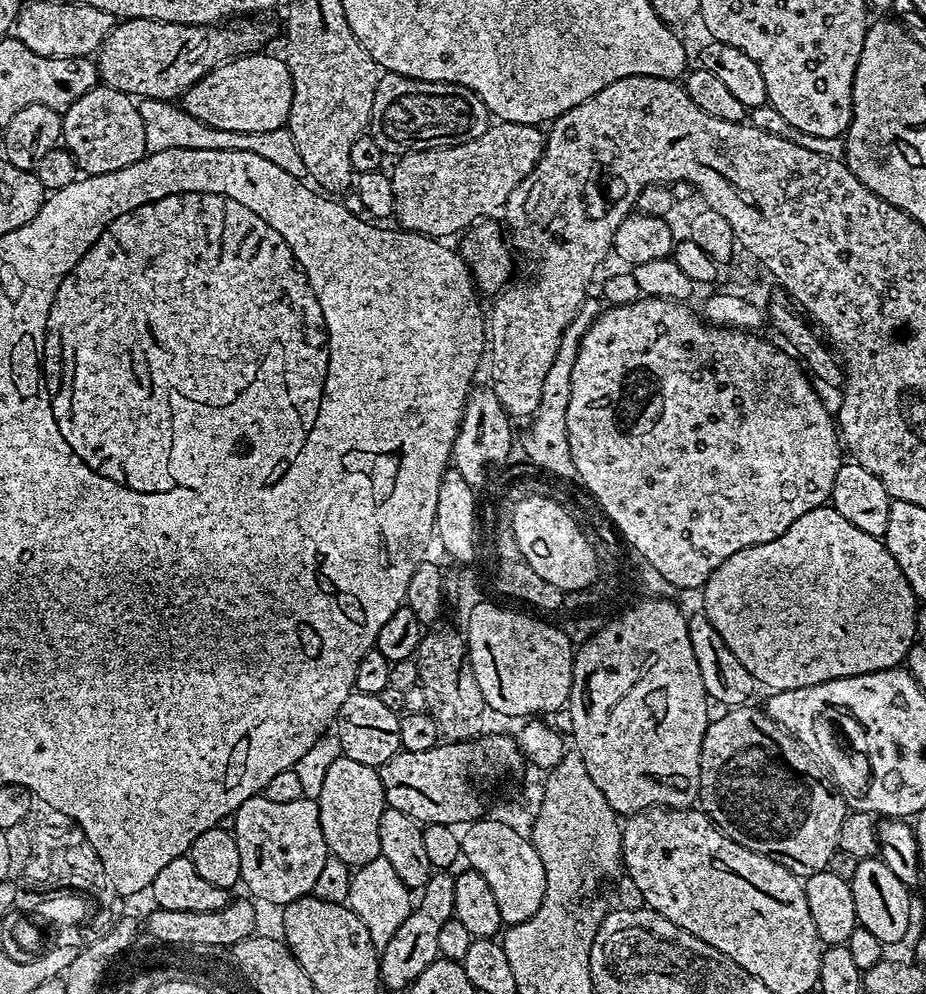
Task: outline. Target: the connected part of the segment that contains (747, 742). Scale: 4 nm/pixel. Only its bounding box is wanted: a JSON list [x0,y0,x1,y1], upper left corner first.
[694,702,850,874]

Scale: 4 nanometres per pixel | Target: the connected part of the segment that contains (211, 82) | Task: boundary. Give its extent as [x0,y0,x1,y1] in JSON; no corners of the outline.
[190,55,292,130]

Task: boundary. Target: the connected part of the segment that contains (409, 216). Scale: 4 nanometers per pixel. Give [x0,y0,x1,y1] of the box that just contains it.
[389,119,550,240]

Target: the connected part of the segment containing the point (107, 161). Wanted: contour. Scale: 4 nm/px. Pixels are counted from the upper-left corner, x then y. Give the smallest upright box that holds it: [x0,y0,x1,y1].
[58,82,142,173]

